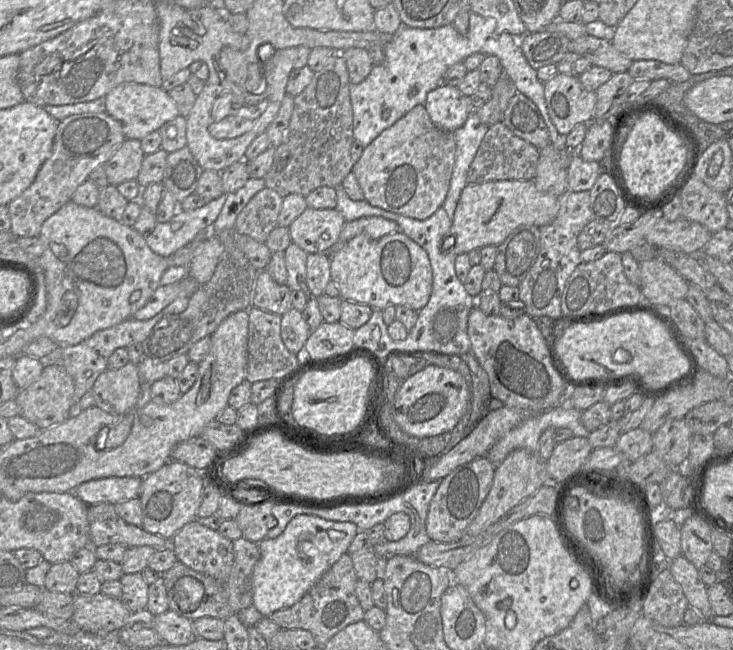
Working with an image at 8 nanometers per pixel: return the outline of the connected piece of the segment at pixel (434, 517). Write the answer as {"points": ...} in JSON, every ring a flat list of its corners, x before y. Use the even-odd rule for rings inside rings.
{"points":[[483,456,457,467,440,481,426,518,426,531,430,540,452,543,461,539,491,489,495,470,496,467]]}

